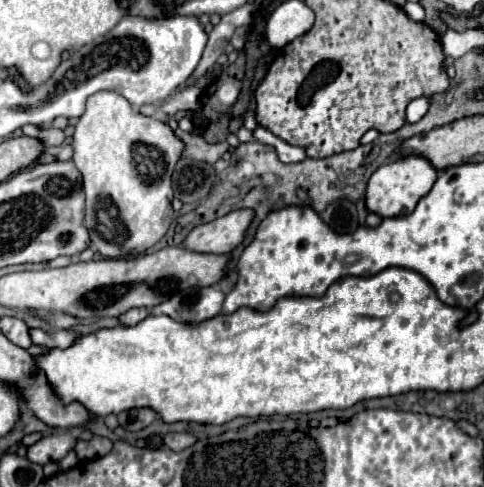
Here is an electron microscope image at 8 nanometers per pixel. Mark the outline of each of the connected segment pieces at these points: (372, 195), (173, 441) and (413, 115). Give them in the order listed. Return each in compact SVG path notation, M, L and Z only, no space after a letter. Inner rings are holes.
M401 156L395 162L383 164L377 168L367 184L365 192L365 206L369 212L381 216L381 218L395 218L411 214L417 206L417 202L431 190L431 186L437 180L437 170L421 156Z
M173 432L173 434L167 434L165 436L165 444L171 448L171 450L185 450L189 448L191 444L195 444L197 438L191 436L191 434L185 434L185 432Z
M425 96L415 98L415 100L413 100L413 102L411 102L406 108L406 122L415 123L421 120L421 118L427 113L430 104L431 100L425 98Z

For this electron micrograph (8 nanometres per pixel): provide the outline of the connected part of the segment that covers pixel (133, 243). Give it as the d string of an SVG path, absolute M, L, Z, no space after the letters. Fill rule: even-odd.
M97 92L75 126L73 150L87 194L85 226L95 250L103 258L123 258L141 254L159 242L171 224L171 172L183 150L173 130L139 114L119 94Z

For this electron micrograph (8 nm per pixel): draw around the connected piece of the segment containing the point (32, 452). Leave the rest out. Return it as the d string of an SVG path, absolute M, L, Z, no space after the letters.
M69 432L63 434L51 434L41 438L39 442L35 442L29 450L27 450L27 458L35 464L47 464L47 462L59 462L61 458L67 456L69 450L73 450L77 438L71 436Z

